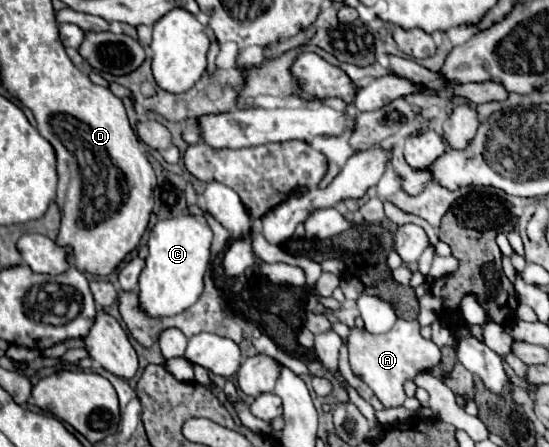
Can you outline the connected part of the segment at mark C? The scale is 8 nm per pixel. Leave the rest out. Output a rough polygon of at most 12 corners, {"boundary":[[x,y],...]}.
{"boundary":[[193,216],[149,234],[139,308],[175,316],[203,292],[213,232]]}

